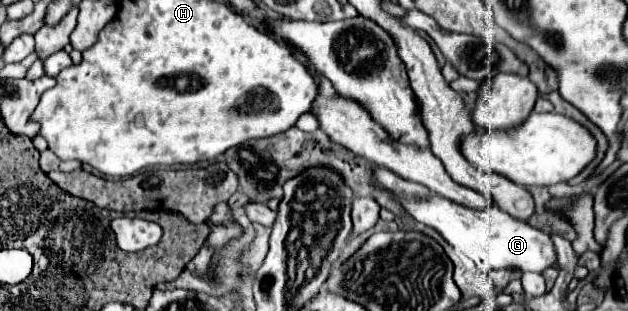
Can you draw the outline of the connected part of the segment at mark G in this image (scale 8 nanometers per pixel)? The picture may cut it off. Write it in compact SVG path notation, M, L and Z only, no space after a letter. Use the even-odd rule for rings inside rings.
M432 195L424 201L402 201L404 209L420 223L434 227L456 251L470 257L480 271L494 271L494 269L518 269L522 273L534 271L542 273L544 269L552 267L556 263L556 249L548 233L518 221L504 213L498 207L488 207L484 211L466 209L462 205L456 205L444 197Z

